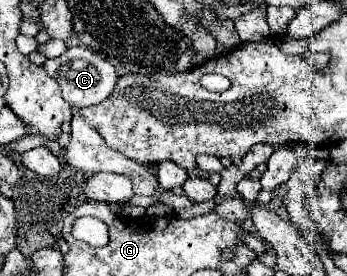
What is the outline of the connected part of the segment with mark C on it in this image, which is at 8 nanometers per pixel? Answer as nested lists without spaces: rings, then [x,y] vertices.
[[[85,46],[67,48],[67,52],[61,54],[59,58],[47,60],[43,68],[51,78],[55,78],[59,82],[63,98],[73,108],[85,108],[85,106],[95,106],[95,104],[103,102],[113,92],[113,86],[117,82],[117,72],[115,72],[113,64],[99,58],[93,50],[89,50]]]

